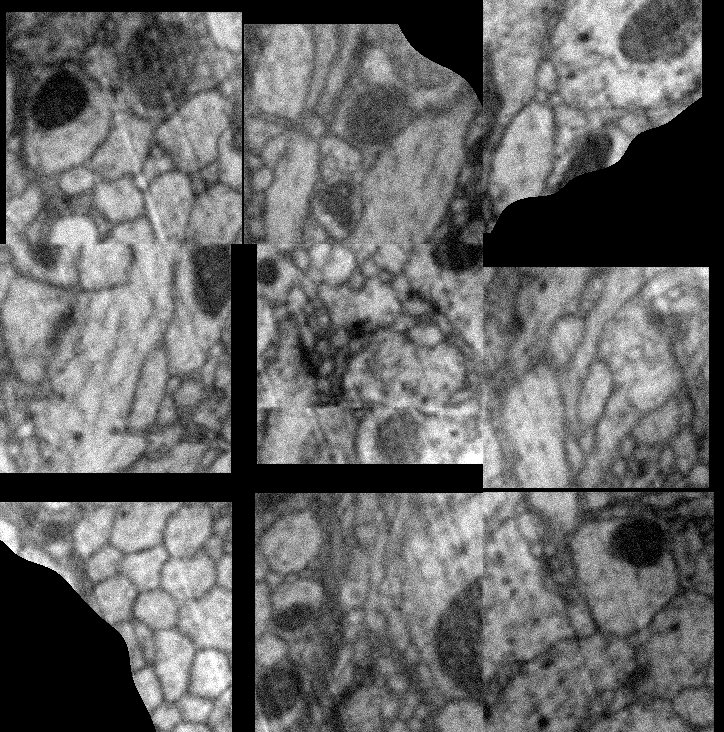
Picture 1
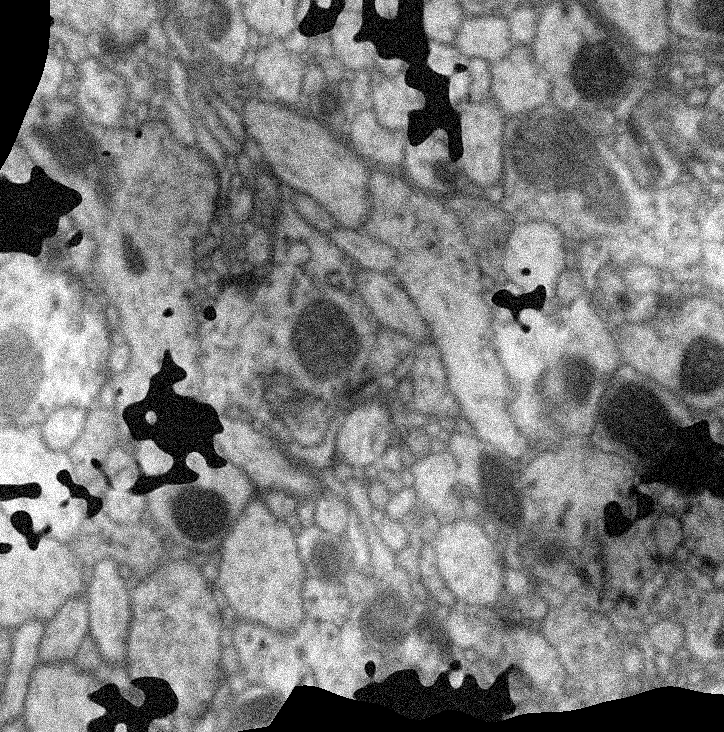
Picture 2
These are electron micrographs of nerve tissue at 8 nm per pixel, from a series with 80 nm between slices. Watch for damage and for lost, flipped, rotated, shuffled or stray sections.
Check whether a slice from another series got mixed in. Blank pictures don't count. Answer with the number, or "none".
none

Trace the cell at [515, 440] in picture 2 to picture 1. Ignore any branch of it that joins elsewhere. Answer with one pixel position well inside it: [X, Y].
[155, 377]

